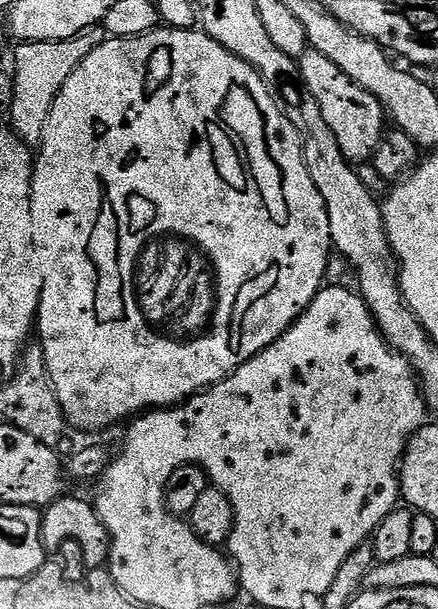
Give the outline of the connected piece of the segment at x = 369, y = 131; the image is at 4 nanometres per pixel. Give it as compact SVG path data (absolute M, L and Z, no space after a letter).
M306 49L299 64L303 79L307 83L307 91L315 95L323 111L323 119L327 119L327 127L331 127L345 158L350 163L368 162L387 129L387 114L379 99L359 87L359 83L339 71L339 67L335 67L335 63L327 59L327 55L319 55L319 51Z

